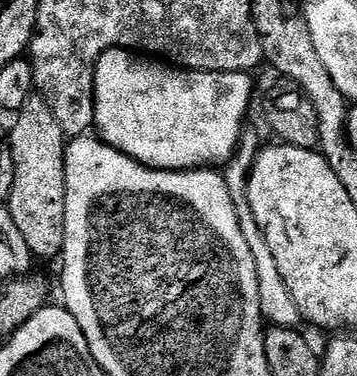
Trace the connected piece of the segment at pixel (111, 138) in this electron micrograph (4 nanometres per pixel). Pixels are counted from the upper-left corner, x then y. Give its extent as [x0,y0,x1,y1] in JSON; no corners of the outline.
[95,48,251,172]

